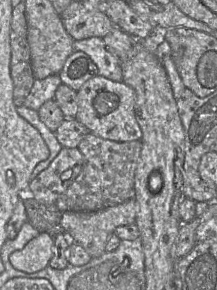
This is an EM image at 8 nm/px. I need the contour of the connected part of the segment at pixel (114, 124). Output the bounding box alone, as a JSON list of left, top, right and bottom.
[76,75,141,142]

